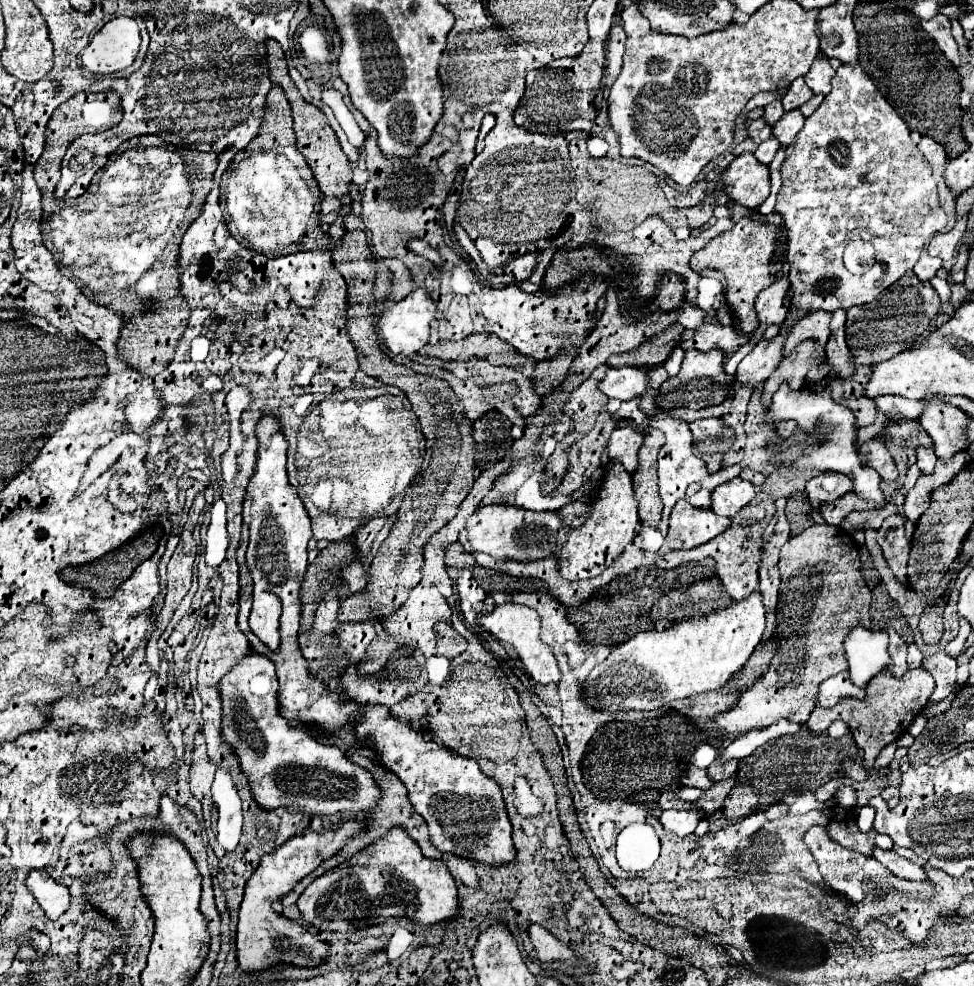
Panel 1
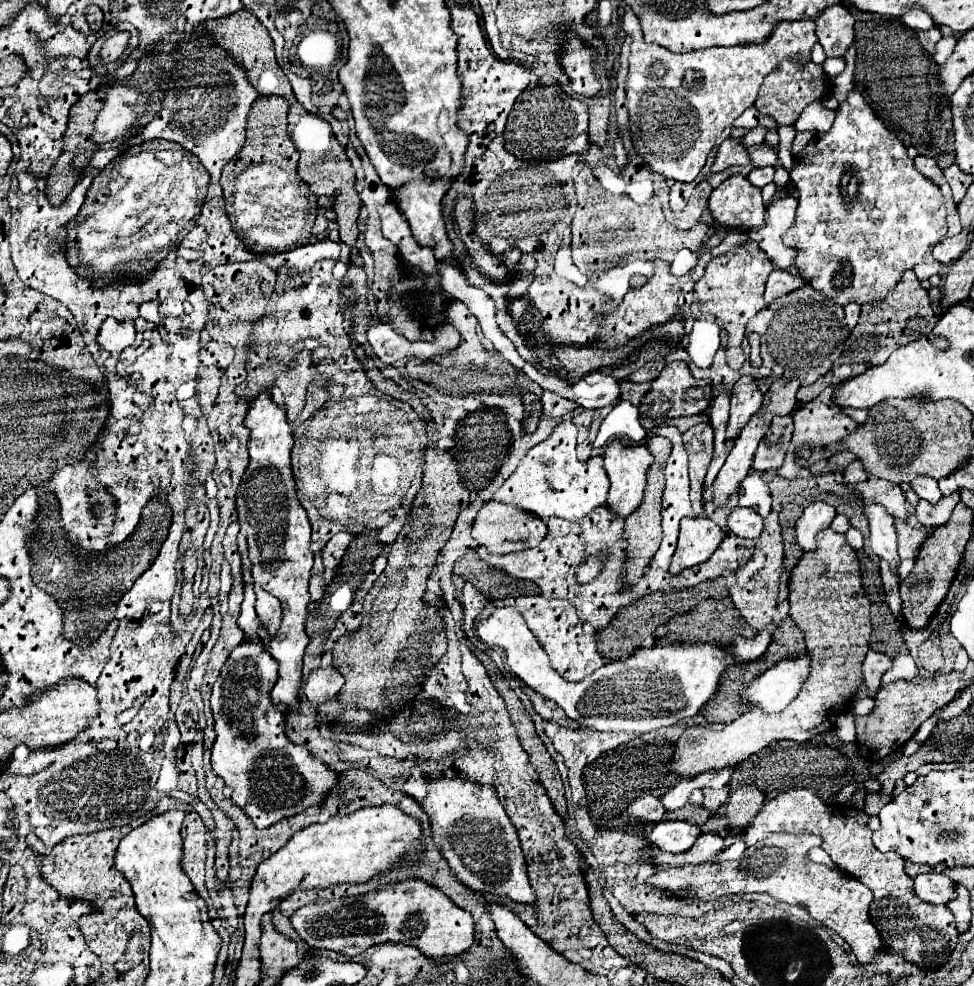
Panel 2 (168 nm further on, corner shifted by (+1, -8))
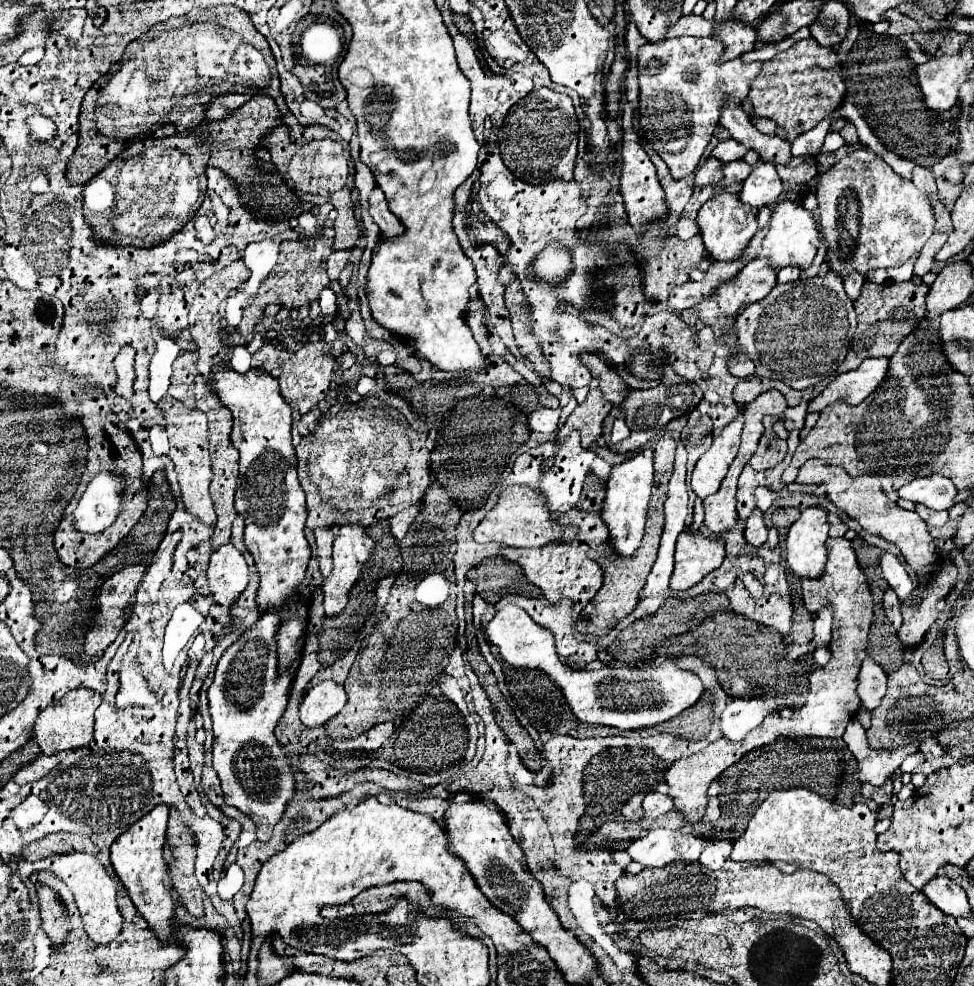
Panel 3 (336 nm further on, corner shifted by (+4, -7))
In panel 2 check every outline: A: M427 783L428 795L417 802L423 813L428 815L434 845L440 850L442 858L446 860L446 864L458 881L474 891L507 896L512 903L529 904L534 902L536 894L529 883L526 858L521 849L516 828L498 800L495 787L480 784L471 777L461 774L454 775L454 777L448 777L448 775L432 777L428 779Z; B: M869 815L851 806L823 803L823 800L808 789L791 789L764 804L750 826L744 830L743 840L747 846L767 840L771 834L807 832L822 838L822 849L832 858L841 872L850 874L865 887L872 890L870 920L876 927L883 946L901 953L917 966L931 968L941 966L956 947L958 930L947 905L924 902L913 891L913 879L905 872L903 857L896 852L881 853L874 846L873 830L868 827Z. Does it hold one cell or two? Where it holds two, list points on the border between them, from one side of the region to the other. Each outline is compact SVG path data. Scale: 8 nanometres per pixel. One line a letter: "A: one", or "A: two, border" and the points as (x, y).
A: one
B: one

